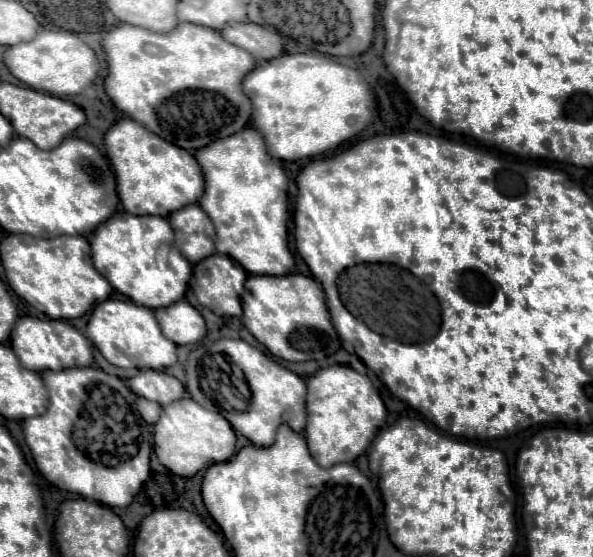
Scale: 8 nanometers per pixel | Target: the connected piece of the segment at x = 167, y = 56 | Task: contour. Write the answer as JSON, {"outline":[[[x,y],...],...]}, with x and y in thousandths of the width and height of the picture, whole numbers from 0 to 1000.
{"outline":[[[202,43],[172,72],[182,136],[179,169],[199,197],[310,269],[334,269],[418,226],[422,180],[408,165],[411,136],[432,118],[415,90],[381,75],[364,54],[300,43],[283,61]]]}

